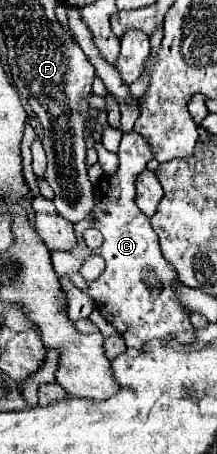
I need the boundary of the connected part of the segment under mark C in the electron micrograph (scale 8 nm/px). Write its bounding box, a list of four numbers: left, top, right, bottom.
[51,131,195,349]

